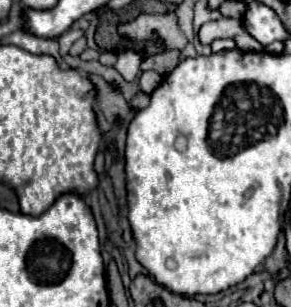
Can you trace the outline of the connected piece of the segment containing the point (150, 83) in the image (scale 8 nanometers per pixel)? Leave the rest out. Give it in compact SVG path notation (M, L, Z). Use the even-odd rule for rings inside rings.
M142 72L142 76L140 76L140 88L146 94L150 94L160 84L160 80L162 80L162 76L158 72Z

